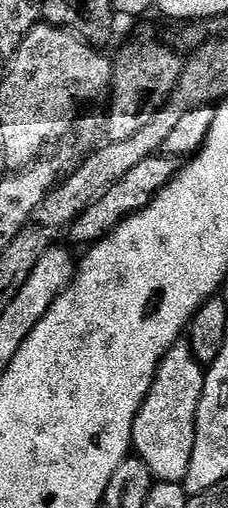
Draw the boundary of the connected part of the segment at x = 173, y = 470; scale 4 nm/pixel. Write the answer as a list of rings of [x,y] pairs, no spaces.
[[[176,344],[161,360],[153,384],[137,412],[131,433],[134,453],[147,465],[152,479],[182,483],[189,472],[204,377],[204,367],[199,365],[191,347],[186,344]]]

